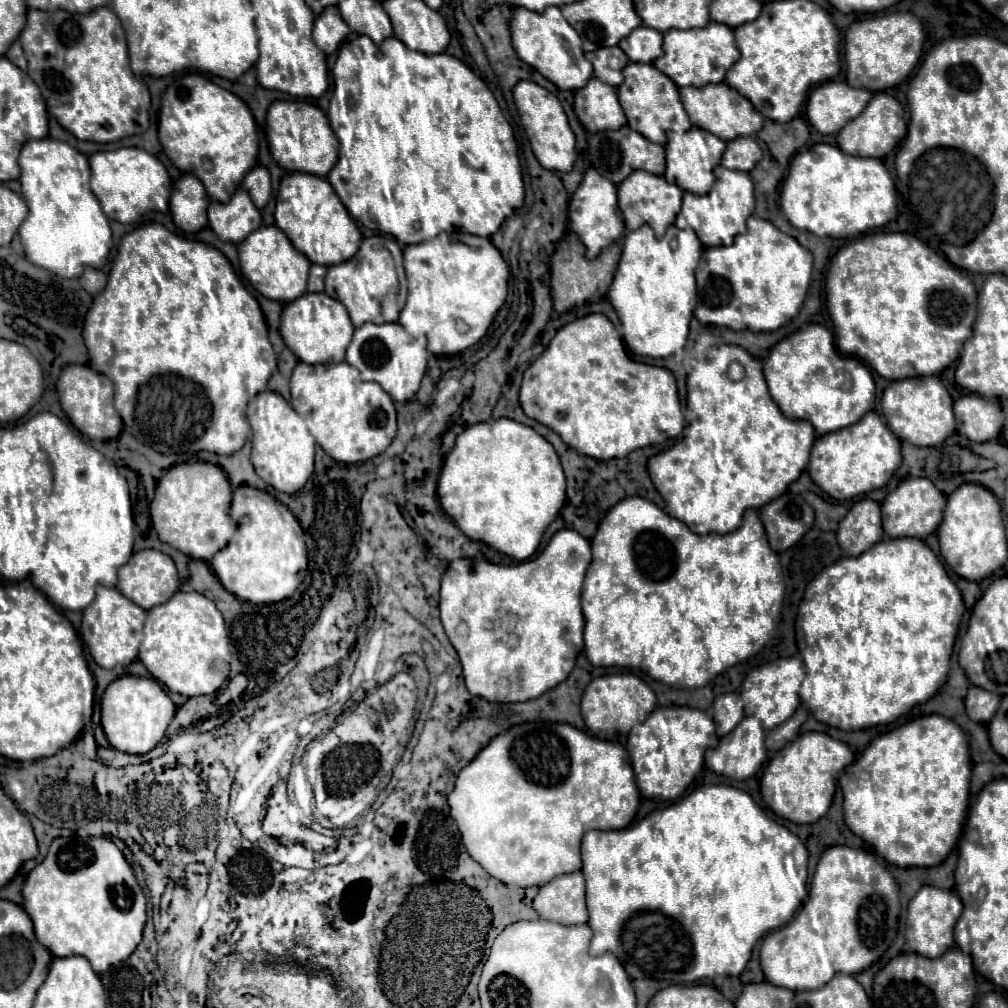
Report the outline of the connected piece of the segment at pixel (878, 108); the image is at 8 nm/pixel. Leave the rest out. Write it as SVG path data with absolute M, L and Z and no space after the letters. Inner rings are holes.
M875 93L873 99L867 103L863 113L855 119L851 119L837 135L837 145L841 151L847 151L849 155L867 155L867 157L885 157L897 141L905 135L907 125L905 125L905 111L901 103L887 95L887 93Z

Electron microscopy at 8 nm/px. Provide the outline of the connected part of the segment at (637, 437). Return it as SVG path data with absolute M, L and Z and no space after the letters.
M591 313L561 327L549 347L523 373L519 401L527 417L553 429L567 445L595 459L623 457L639 447L663 443L677 437L683 429L683 411L677 395L675 377L665 367L655 367L631 359L619 339L615 325L601 313Z

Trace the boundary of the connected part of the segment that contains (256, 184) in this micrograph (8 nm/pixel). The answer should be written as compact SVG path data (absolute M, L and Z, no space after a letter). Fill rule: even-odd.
M255 165L245 177L241 187L251 195L251 199L255 199L255 205L259 209L265 207L265 203L269 201L271 195L271 179L269 179L269 171L263 165Z

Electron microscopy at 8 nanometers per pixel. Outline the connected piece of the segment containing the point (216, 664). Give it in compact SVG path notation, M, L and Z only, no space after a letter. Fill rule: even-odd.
M177 591L169 601L147 611L139 659L169 691L185 697L217 693L229 677L231 661L229 635L221 611L209 597L197 591Z

